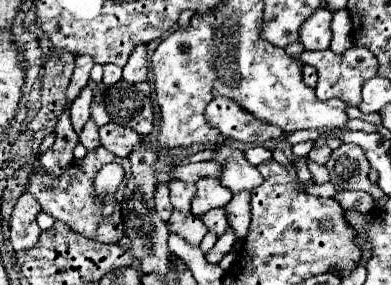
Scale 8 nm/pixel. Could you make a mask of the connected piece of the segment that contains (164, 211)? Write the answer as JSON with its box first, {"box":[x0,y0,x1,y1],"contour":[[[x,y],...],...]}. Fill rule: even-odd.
{"box":[154,184,172,222],"contour":[[[158,184],[156,188],[156,196],[154,196],[154,202],[156,202],[156,210],[158,210],[158,216],[166,222],[172,214],[172,204],[170,204],[170,198],[168,198],[168,186],[166,184]]]}

